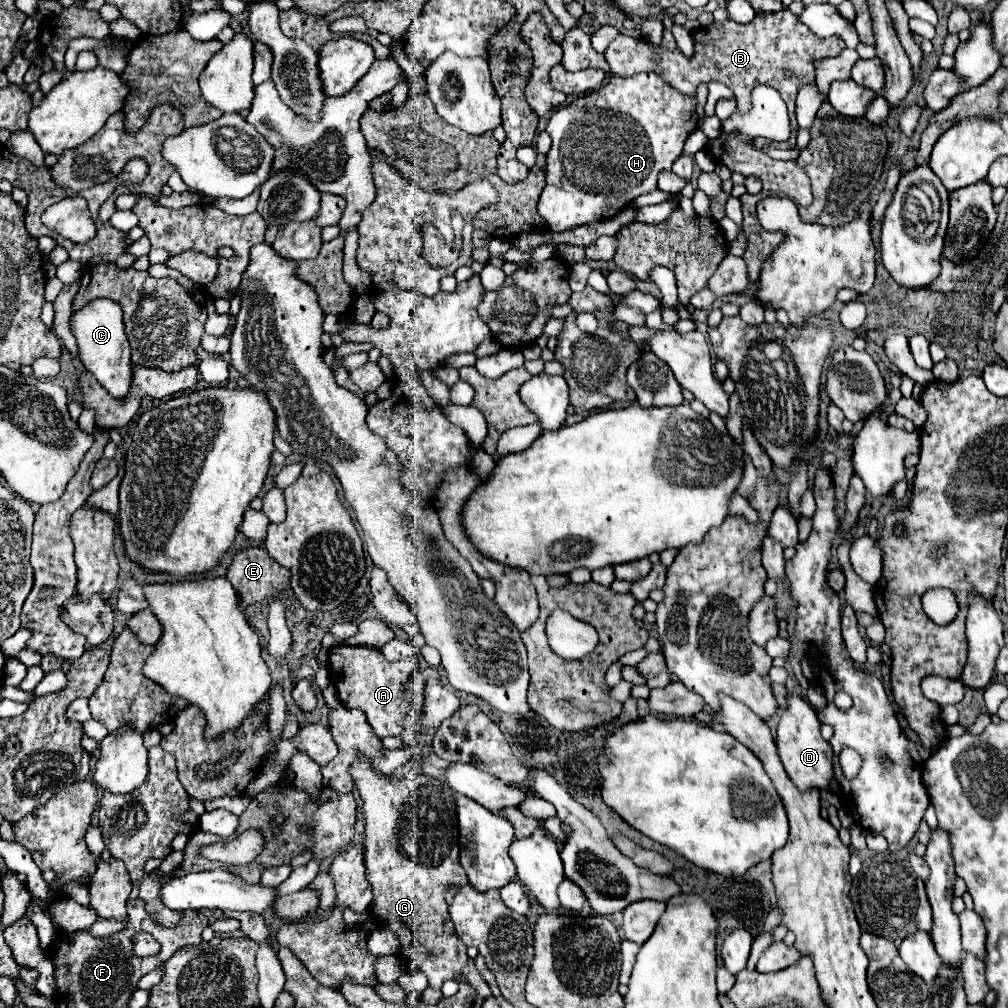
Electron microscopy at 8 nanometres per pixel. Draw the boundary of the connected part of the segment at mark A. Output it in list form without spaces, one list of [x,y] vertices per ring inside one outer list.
[[[334,646],[328,654],[328,670],[330,680],[338,690],[338,698],[348,708],[364,710],[368,724],[372,726],[378,738],[400,736],[404,722],[400,710],[408,706],[408,696],[404,696],[404,684],[408,684],[408,676],[412,676],[418,666],[418,658],[410,656],[400,662],[388,662],[380,650],[368,646]]]

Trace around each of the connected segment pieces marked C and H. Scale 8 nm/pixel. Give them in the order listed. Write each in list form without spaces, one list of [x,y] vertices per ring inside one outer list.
[[[94,300],[88,302],[84,308],[72,312],[70,316],[70,330],[78,344],[78,354],[88,372],[94,374],[94,378],[110,392],[114,398],[124,398],[130,388],[132,368],[130,368],[130,344],[128,336],[124,332],[124,320],[122,320],[122,308],[120,304]]]
[[[652,72],[650,74],[636,74],[636,76],[616,76],[616,74],[612,74],[608,84],[604,84],[602,88],[598,88],[598,90],[586,94],[586,96],[576,98],[570,106],[564,106],[564,108],[560,108],[558,112],[552,114],[552,118],[546,126],[546,132],[552,138],[552,148],[546,154],[546,168],[544,168],[546,170],[546,188],[540,194],[538,214],[548,222],[552,232],[564,232],[564,230],[570,230],[570,228],[576,228],[576,226],[584,226],[584,224],[590,224],[590,222],[598,222],[598,220],[606,220],[606,218],[616,216],[622,208],[632,204],[636,196],[652,192],[656,188],[660,170],[670,170],[672,164],[676,162],[676,158],[682,156],[684,140],[688,138],[688,134],[692,130],[696,130],[696,126],[698,126],[696,104],[692,104],[692,100],[688,100],[688,96],[680,96],[680,92],[676,92],[672,86],[664,84],[664,80],[660,80],[660,76],[654,76]]]

